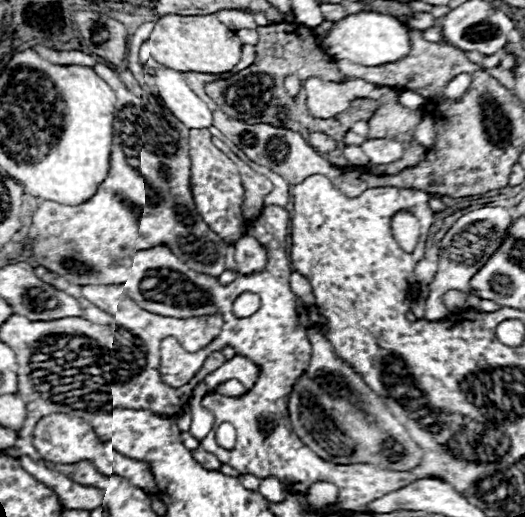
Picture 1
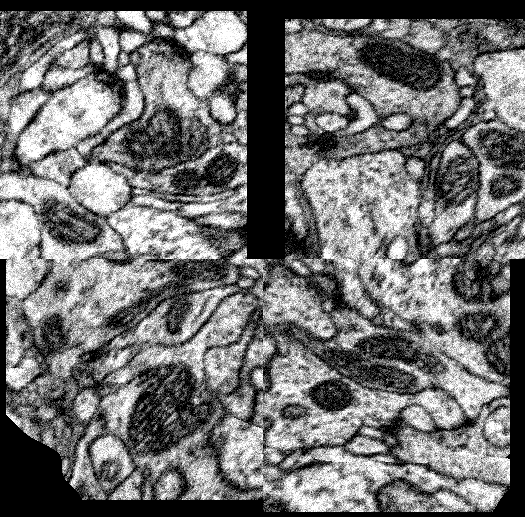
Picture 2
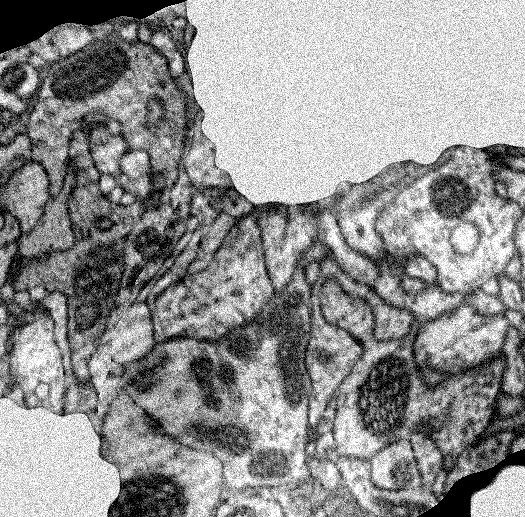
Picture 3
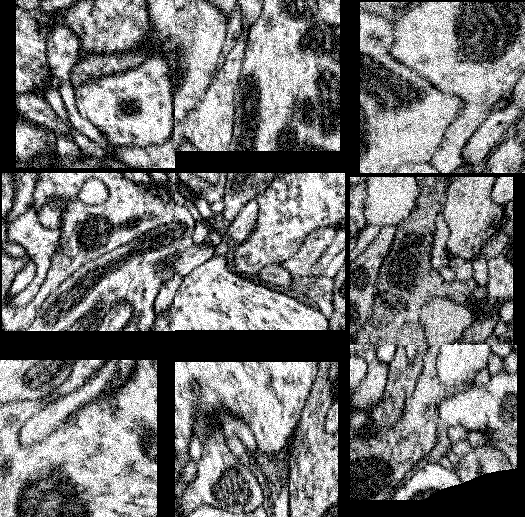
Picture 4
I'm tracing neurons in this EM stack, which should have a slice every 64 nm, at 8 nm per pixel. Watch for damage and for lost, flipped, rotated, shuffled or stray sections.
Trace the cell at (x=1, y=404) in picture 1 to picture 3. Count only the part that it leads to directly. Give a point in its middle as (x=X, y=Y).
(x=429, y=460)

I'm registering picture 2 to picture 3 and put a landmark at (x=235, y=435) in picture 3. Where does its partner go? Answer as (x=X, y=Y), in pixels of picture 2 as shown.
(x=66, y=288)

